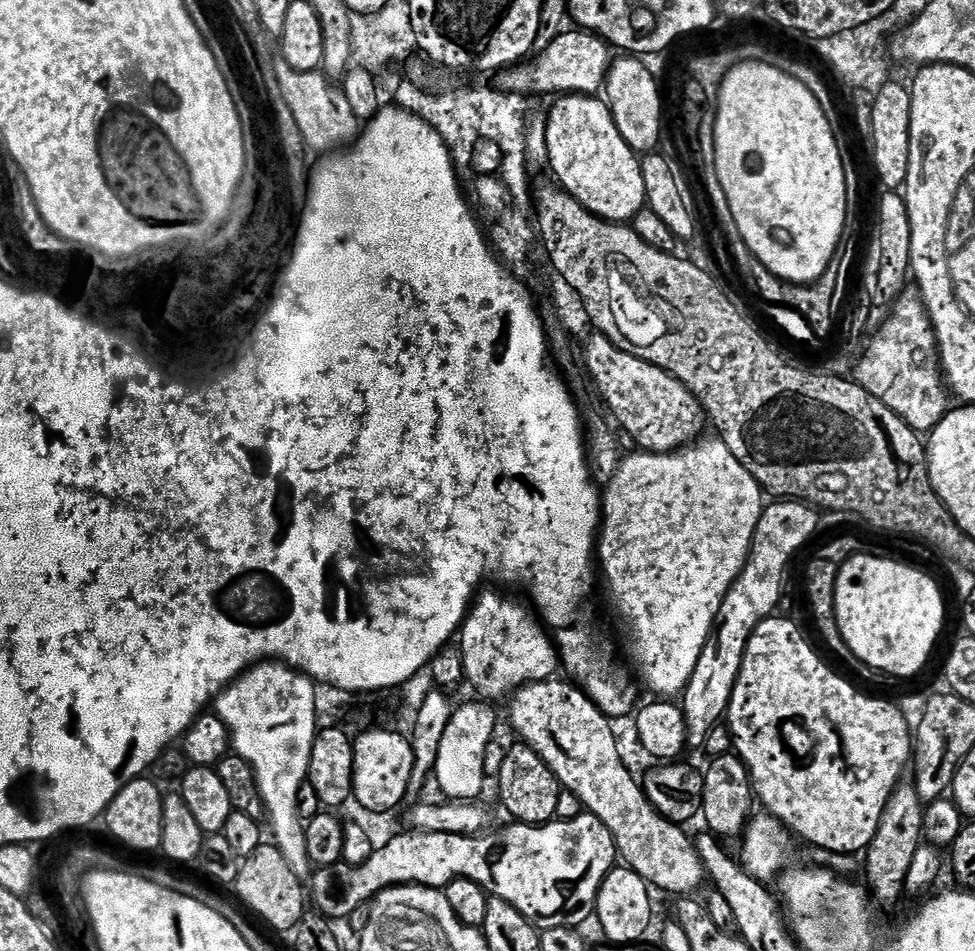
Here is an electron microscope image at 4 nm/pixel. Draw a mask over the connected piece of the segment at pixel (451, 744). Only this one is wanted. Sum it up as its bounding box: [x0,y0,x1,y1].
[434,700,496,802]

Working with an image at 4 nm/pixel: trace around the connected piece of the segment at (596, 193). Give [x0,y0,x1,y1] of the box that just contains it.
[544,94,646,222]

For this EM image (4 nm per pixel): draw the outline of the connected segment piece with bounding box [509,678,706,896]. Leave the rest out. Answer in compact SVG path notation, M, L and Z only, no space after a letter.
M560 679L540 680L538 683L525 684L516 690L509 701L510 722L518 732L517 736L533 751L540 755L550 767L561 787L574 793L583 807L611 832L615 839L617 853L623 863L632 868L643 880L657 891L662 890L673 896L693 895L705 883L706 873L693 839L684 832L681 825L673 823L657 812L645 798L641 783L622 764L611 728L611 719L577 685L560 682Z

